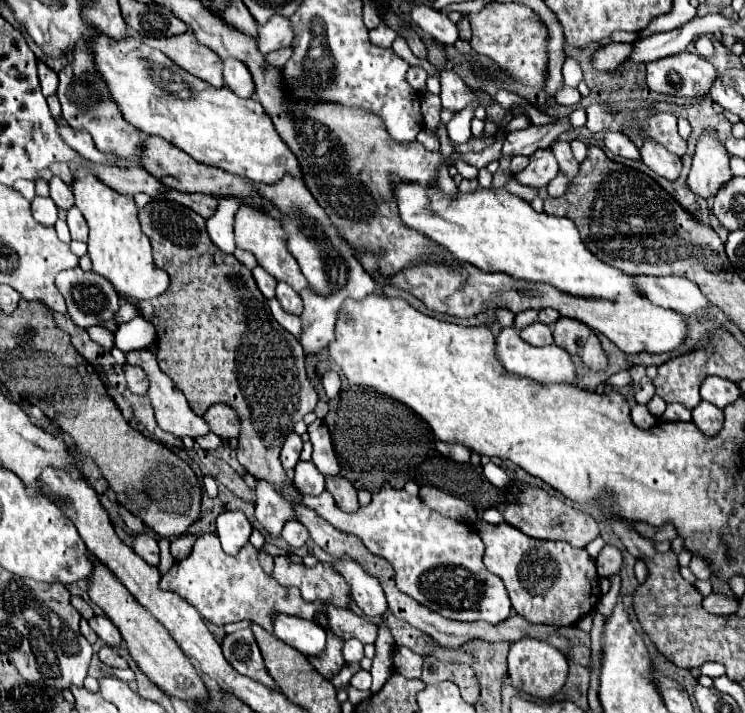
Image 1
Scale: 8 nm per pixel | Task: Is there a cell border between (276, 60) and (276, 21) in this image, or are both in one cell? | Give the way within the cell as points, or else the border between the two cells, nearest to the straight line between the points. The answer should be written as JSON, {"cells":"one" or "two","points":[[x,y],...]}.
{"cells":"two","points":[[266,55],[273,53],[275,50],[285,49],[287,46],[292,46]]}

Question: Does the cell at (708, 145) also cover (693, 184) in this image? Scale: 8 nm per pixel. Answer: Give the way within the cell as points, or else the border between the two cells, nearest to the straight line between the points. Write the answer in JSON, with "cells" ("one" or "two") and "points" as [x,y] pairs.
{"cells":"one","points":[[708,166]]}

